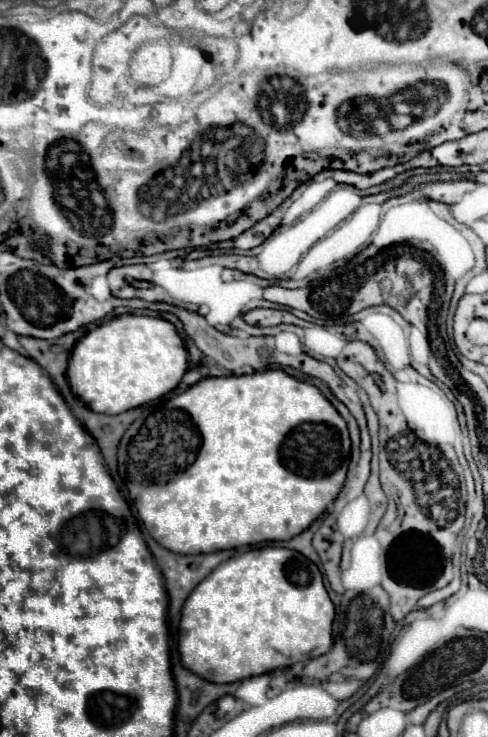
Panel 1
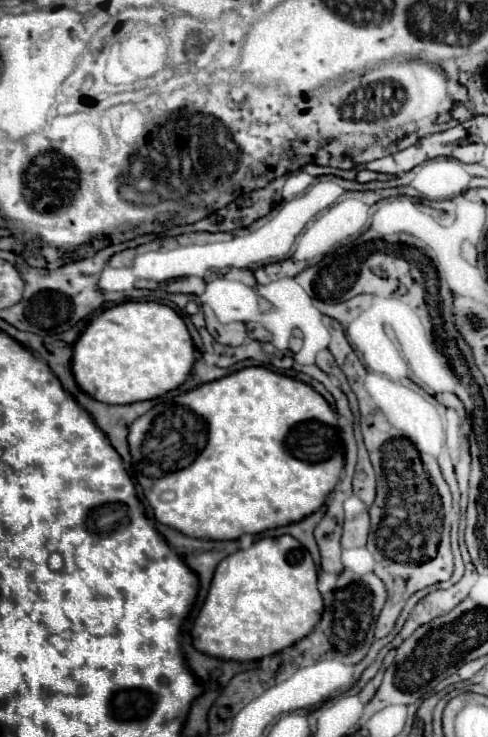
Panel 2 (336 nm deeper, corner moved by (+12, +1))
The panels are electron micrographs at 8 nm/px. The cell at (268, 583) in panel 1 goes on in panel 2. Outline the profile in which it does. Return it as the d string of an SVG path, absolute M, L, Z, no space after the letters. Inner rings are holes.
M290 535L260 539L250 549L224 557L214 571L210 591L190 631L194 649L226 661L256 661L298 643L322 617L324 603L316 589L316 577L316 567L308 549Z

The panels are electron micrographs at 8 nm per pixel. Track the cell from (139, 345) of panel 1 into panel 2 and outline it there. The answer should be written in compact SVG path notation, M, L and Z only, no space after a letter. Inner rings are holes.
M126 301L104 309L72 345L72 375L80 389L100 403L108 405L128 405L136 401L146 401L160 397L186 381L194 367L194 343L186 329L182 317L168 305L146 301Z

